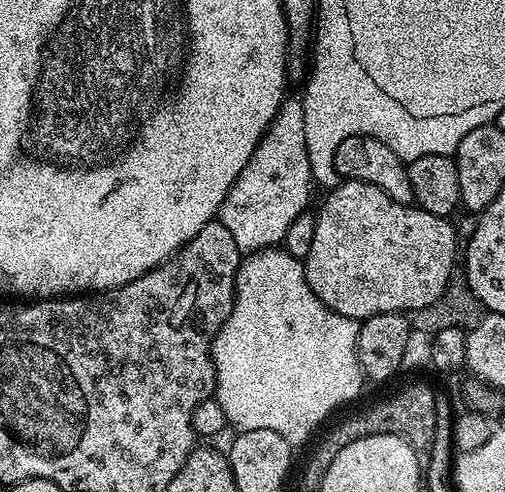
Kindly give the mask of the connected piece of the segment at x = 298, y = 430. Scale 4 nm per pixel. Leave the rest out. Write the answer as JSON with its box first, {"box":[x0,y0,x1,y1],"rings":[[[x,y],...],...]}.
{"box":[213,250,363,446],"rings":[[[262,250],[248,257],[243,270],[237,273],[236,292],[233,297],[233,309],[228,318],[223,322],[221,329],[213,340],[213,369],[217,375],[215,385],[215,399],[222,407],[223,414],[228,423],[235,426],[234,429],[246,432],[247,430],[275,430],[291,446],[301,444],[325,419],[332,408],[340,406],[344,400],[353,400],[361,392],[361,380],[363,373],[361,363],[357,361],[357,330],[358,321],[347,318],[343,314],[333,312],[311,290],[311,286],[305,280],[305,265],[284,250]]]}

